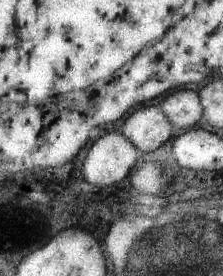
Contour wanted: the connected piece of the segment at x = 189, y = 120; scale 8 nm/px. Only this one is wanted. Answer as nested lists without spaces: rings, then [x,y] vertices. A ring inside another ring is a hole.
[[[194,90],[174,92],[172,96],[166,98],[161,107],[170,116],[176,129],[194,128],[204,120],[204,115],[206,116],[202,94]]]

